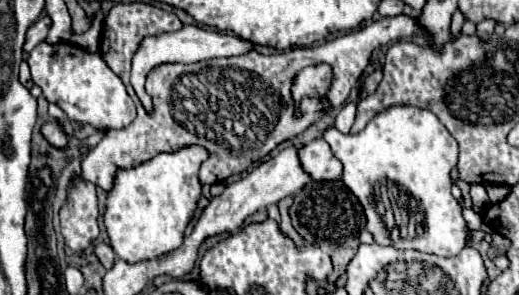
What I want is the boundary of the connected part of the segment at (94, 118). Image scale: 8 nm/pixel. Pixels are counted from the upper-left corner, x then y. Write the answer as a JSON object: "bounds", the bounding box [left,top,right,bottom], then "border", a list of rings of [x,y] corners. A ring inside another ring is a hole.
{"bounds":[27,43,135,129],"border":[[[39,43],[27,59],[31,67],[31,77],[37,87],[41,87],[49,103],[59,105],[71,121],[89,123],[99,129],[121,129],[135,119],[135,103],[125,91],[121,79],[107,67],[99,53],[89,53],[73,43]]]}

